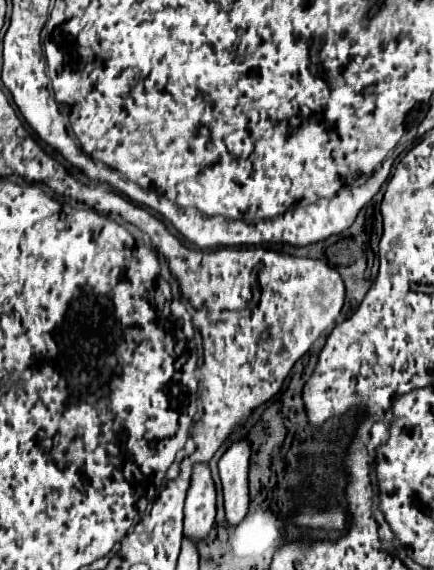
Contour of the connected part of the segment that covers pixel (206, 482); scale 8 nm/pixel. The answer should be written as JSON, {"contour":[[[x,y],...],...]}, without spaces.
{"contour":[[[197,463],[193,469],[193,481],[185,501],[185,525],[183,535],[193,543],[205,541],[215,521],[215,485],[211,471],[205,463]]]}

